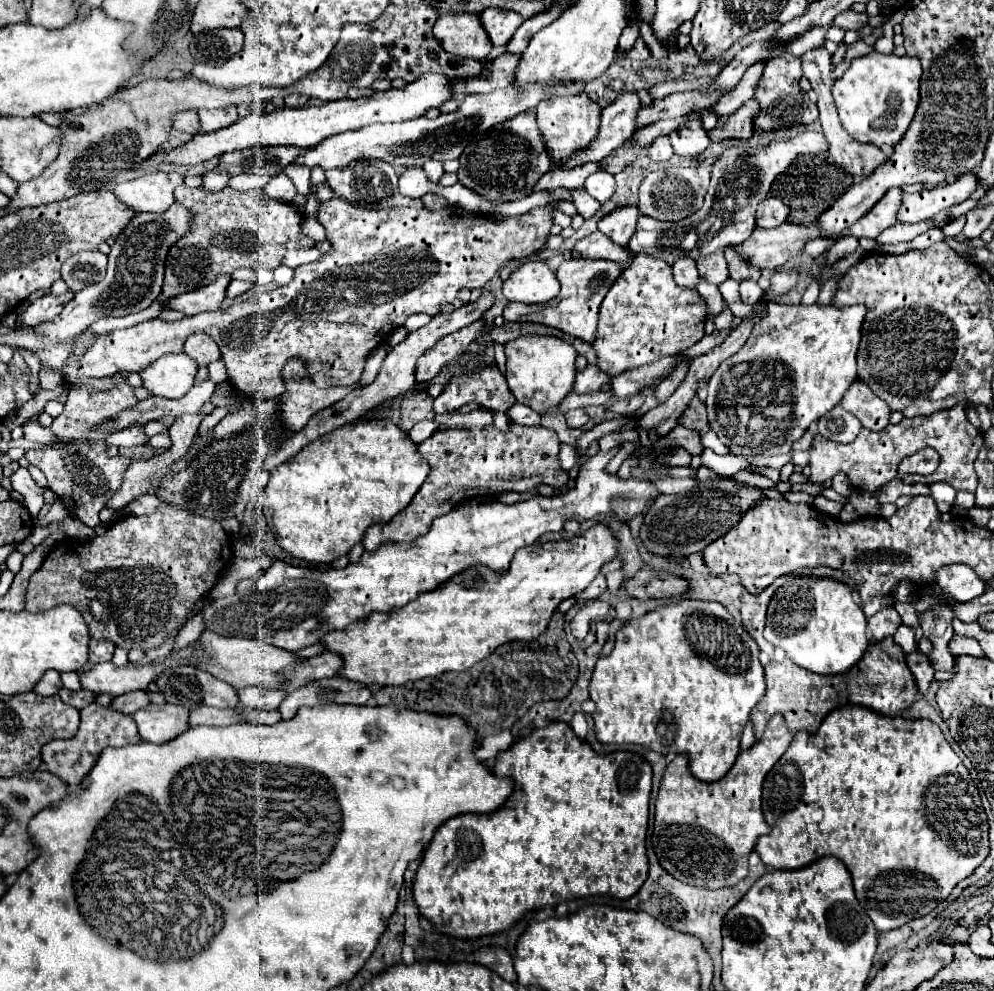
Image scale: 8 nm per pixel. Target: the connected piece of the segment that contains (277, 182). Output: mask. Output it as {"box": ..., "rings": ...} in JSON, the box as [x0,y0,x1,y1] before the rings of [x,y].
{"box":[266,171,292,201],"rings":[[[280,171],[268,185],[266,185],[266,195],[278,201],[292,201],[292,181]]]}

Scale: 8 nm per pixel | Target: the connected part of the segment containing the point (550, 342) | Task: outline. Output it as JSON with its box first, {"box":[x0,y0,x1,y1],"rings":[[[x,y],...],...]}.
{"box":[506,335,578,415],"rings":[[[526,335],[506,345],[506,381],[518,403],[532,407],[540,415],[554,413],[562,399],[572,391],[576,377],[578,351],[564,339]]]}

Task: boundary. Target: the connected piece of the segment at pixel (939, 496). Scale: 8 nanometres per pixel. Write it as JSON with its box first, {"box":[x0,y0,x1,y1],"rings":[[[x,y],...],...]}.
{"box":[930,483,956,503],"rings":[[[934,483],[930,485],[932,489],[932,495],[936,501],[946,501],[946,503],[954,503],[954,497],[956,497],[956,489],[952,489],[950,485],[944,485],[944,483]]]}

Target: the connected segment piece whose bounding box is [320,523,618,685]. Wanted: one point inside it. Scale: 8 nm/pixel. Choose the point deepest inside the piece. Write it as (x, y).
(450, 629)

